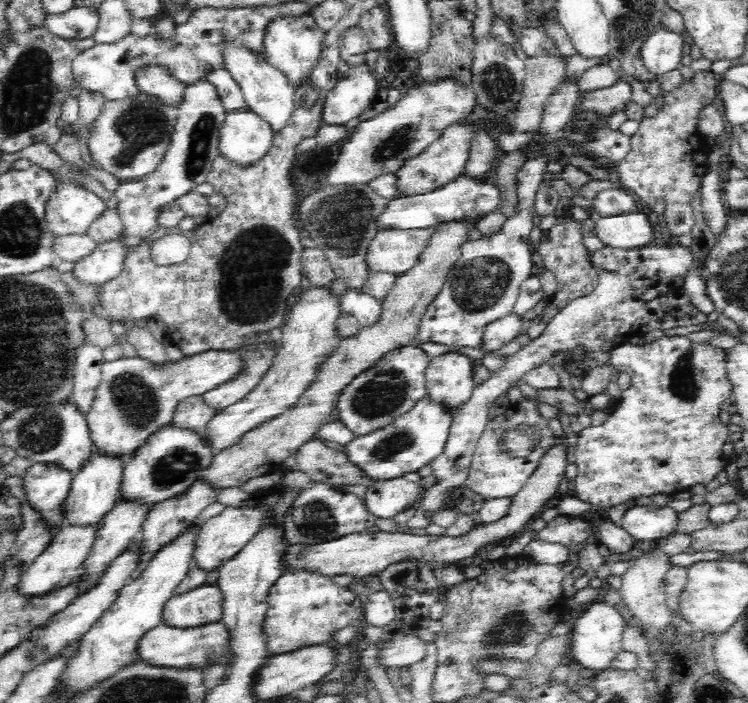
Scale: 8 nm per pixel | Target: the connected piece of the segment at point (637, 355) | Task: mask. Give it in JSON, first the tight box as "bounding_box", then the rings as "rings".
{"bounding_box":[574,334,732,509],"rings":[[[665,334],[663,337],[658,338],[650,343],[643,345],[631,344],[626,341],[622,344],[618,344],[611,350],[611,359],[609,364],[614,366],[617,372],[626,372],[630,375],[631,382],[628,389],[622,391],[622,397],[619,399],[620,404],[614,412],[609,413],[606,421],[597,427],[586,427],[581,431],[578,436],[577,445],[574,448],[574,456],[576,457],[575,463],[577,464],[577,477],[575,478],[575,496],[580,500],[587,502],[592,508],[608,509],[610,507],[624,502],[624,500],[630,500],[630,498],[647,497],[652,494],[667,494],[673,495],[681,490],[689,489],[694,484],[706,485],[710,482],[715,475],[723,469],[724,455],[722,448],[724,444],[728,442],[728,436],[730,431],[728,427],[720,421],[719,411],[722,402],[732,397],[732,387],[730,381],[726,379],[726,369],[724,369],[724,354],[725,350],[712,347],[707,343],[696,343],[690,341],[685,334]]]}

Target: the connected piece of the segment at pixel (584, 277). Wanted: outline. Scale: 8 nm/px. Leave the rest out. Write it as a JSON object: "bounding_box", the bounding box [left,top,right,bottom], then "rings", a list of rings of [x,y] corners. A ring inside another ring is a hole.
{"bounding_box":[527,215,599,340],"rings":[[[566,215],[555,218],[556,224],[550,228],[549,234],[546,238],[543,237],[540,244],[544,265],[554,274],[557,287],[553,296],[544,302],[544,308],[530,315],[530,326],[527,333],[532,340],[537,339],[542,334],[548,322],[554,318],[555,314],[558,314],[561,308],[564,308],[570,300],[592,292],[599,280],[598,274],[589,262],[589,251],[582,243],[582,231],[584,230],[584,226],[581,226],[582,222],[565,219]]]}

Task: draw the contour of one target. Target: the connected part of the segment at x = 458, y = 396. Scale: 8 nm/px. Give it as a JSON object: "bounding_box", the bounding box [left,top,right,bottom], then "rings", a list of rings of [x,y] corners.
{"bounding_box":[425,350,474,409],"rings":[[[460,350],[434,356],[425,372],[427,396],[454,409],[461,406],[472,397],[474,367],[474,359]]]}

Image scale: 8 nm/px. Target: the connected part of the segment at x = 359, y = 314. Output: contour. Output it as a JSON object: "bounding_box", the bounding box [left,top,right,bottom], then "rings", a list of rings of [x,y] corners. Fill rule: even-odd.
{"bounding_box":[337,287,381,327],"rings":[[[348,287],[337,299],[339,311],[354,316],[360,327],[372,324],[380,316],[381,300],[363,290],[358,291]]]}

